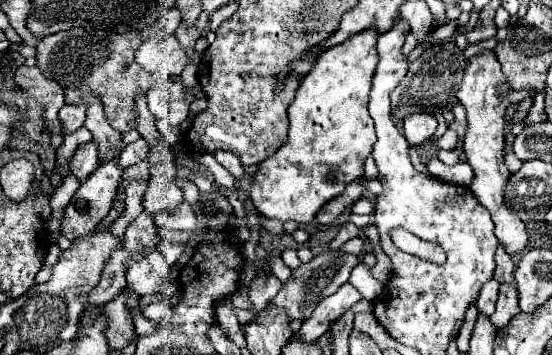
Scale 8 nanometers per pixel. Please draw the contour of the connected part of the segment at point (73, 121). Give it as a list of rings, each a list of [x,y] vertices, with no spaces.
[[[62,106],[60,108],[60,122],[62,122],[62,128],[64,128],[64,134],[72,134],[76,132],[78,128],[84,126],[84,106]]]

